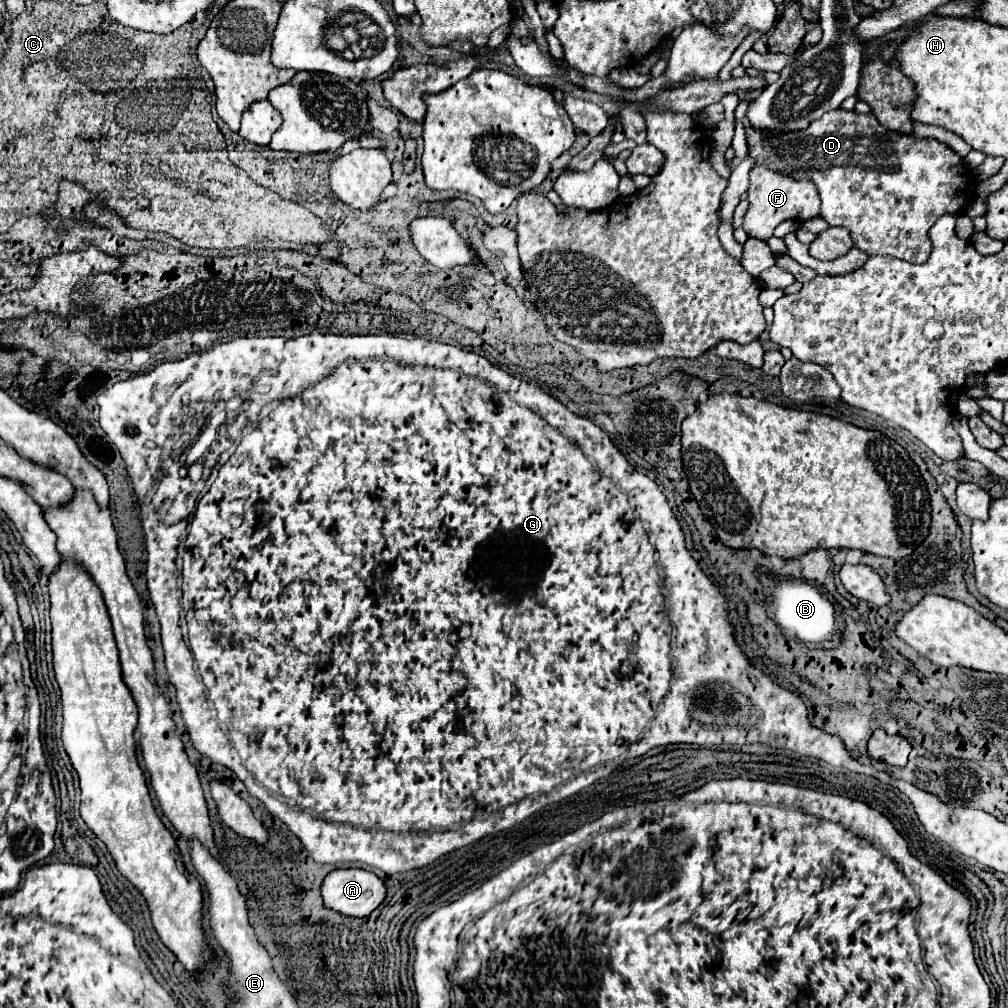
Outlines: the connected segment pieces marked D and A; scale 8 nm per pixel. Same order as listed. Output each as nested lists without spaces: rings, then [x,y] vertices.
[[[842,108],[824,114],[804,132],[788,132],[784,136],[776,136],[776,140],[764,140],[764,146],[760,146],[756,156],[760,156],[758,164],[768,164],[772,170],[812,180],[822,200],[820,216],[830,226],[848,228],[856,248],[868,252],[870,256],[888,254],[914,264],[928,260],[932,252],[928,230],[936,224],[936,220],[944,214],[964,214],[972,204],[976,190],[974,172],[970,174],[966,160],[946,144],[932,138],[920,140],[890,132],[880,126],[872,114],[856,114],[854,110],[846,112]]]
[[[346,868],[334,870],[322,884],[324,906],[342,916],[366,918],[386,898],[384,882],[368,870]]]

